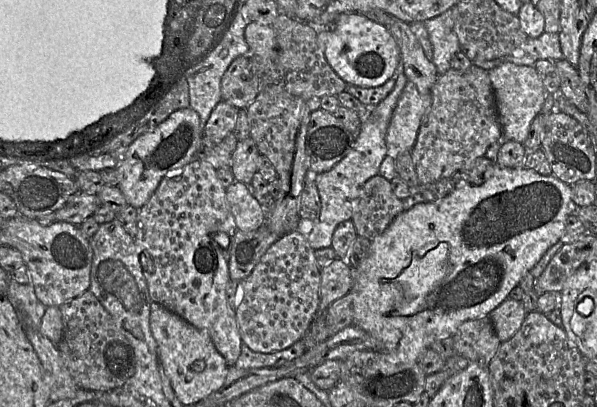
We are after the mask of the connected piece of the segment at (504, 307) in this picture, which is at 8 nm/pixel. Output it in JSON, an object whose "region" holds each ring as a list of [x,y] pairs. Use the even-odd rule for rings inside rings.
{"region":[[[508,298],[490,312],[489,318],[501,343],[509,340],[520,329],[526,315],[521,301]]]}

